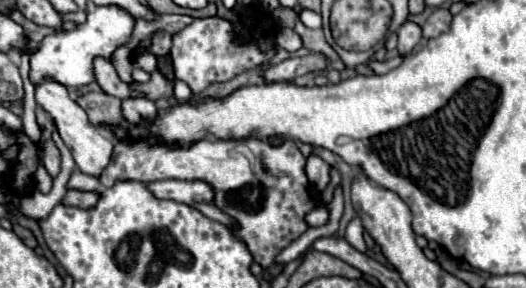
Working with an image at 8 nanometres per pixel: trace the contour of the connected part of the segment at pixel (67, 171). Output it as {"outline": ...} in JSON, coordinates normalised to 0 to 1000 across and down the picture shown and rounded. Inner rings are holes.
{"outline":[[[103,444],[103,465],[99,465],[99,486],[103,500],[110,507],[114,535],[118,535],[118,590],[110,604],[110,618],[103,625],[103,653],[95,660],[95,674],[80,674],[76,660],[61,660],[57,674],[49,674],[42,694],[38,694],[38,736],[68,771],[76,764],[87,764],[91,743],[103,729],[103,715],[118,694],[118,681],[125,674],[125,639],[133,625],[133,604],[141,597],[144,583],[144,563],[137,549],[137,528],[129,521],[129,507],[122,500],[122,486],[114,479],[110,451]]]}

